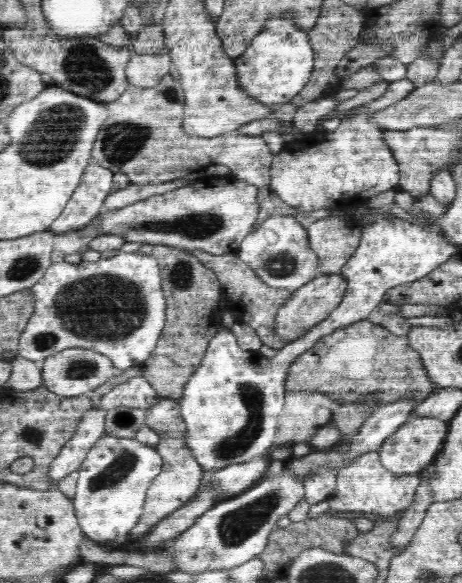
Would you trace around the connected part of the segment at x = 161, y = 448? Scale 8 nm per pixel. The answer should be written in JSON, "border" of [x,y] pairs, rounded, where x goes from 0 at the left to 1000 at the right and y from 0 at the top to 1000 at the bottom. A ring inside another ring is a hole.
{"border":[[[346,683],[340,691],[314,703],[316,729],[342,739],[342,762],[333,767],[353,786],[353,806],[320,835],[310,864],[310,880],[303,892],[279,913],[284,925],[305,923],[329,909],[353,889],[403,864],[433,837],[437,827],[437,801],[418,786],[413,772],[400,762],[400,724],[392,715],[387,688],[366,683]]]}

